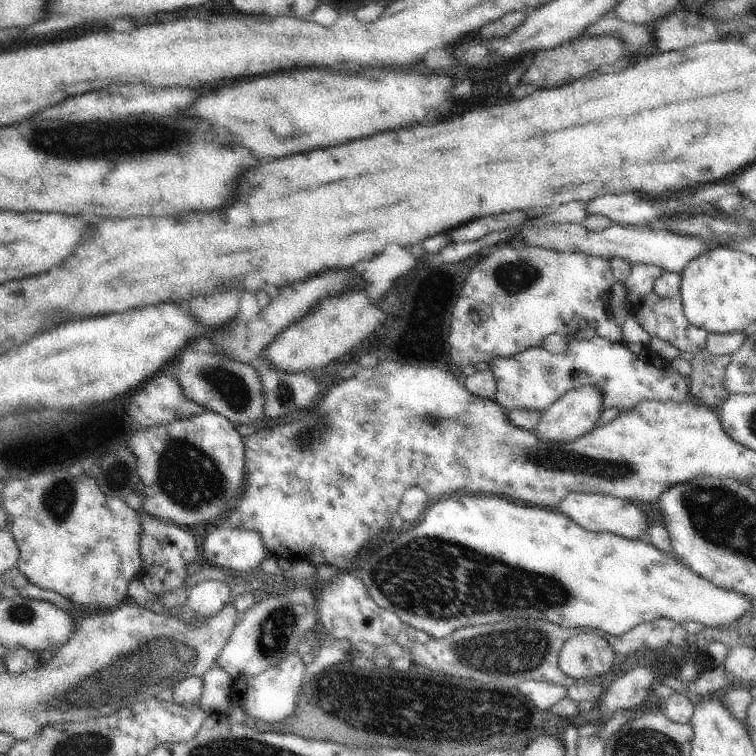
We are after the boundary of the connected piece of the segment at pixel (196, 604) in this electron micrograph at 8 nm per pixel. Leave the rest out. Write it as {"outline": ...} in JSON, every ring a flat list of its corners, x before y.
{"outline":[[206,580,188,590,186,605,201,618,209,620,230,603,237,591,232,584,220,580]]}

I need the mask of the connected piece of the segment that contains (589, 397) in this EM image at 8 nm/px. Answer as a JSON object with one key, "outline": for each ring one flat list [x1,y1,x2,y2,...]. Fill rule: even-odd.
{"outline":[[586,384,578,390,568,391,560,397,548,410,543,411,538,426,533,428,534,436,544,442,570,442,596,428,595,424,600,419,604,410,604,392,600,386]]}

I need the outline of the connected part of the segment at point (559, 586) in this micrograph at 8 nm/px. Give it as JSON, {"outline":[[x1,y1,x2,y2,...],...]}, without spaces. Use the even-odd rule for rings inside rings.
{"outline":[[456,492,432,502,425,512,418,526,372,552,368,564,360,564,358,578,366,584,378,606,397,614,406,627,420,629,435,639,446,638,460,628,496,624,508,618,544,618,562,628,604,631,614,637,621,637,638,624,660,617,678,624,700,622,709,629,736,625,742,614,754,606,754,599,746,594,718,588,644,540,628,540,609,532,592,532,551,509,525,506,522,502,510,502,498,495]]}

